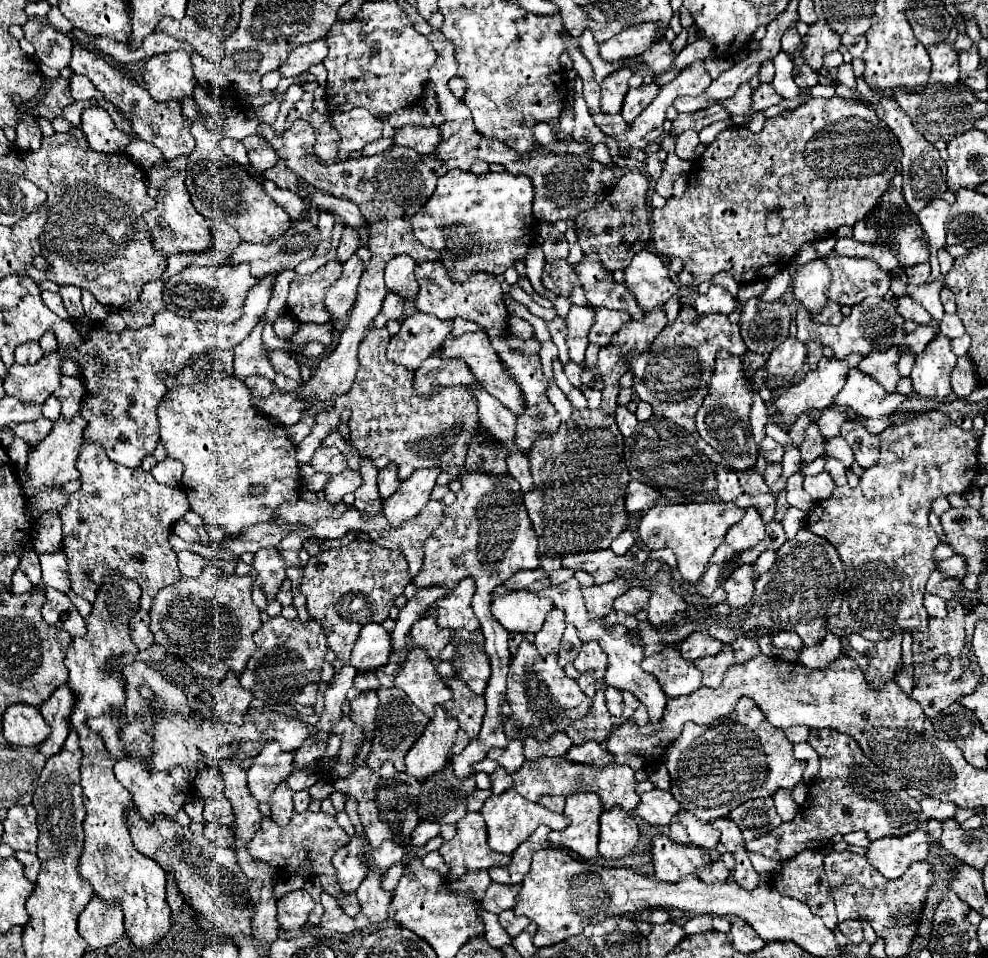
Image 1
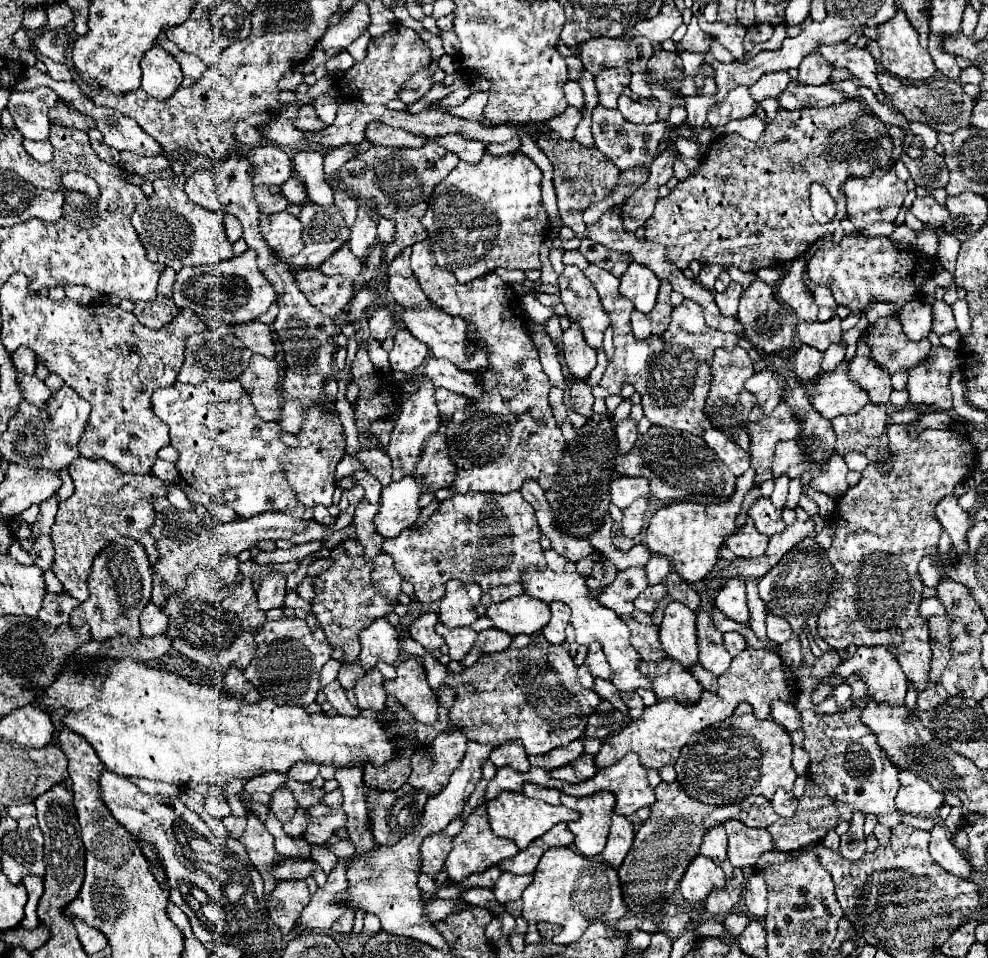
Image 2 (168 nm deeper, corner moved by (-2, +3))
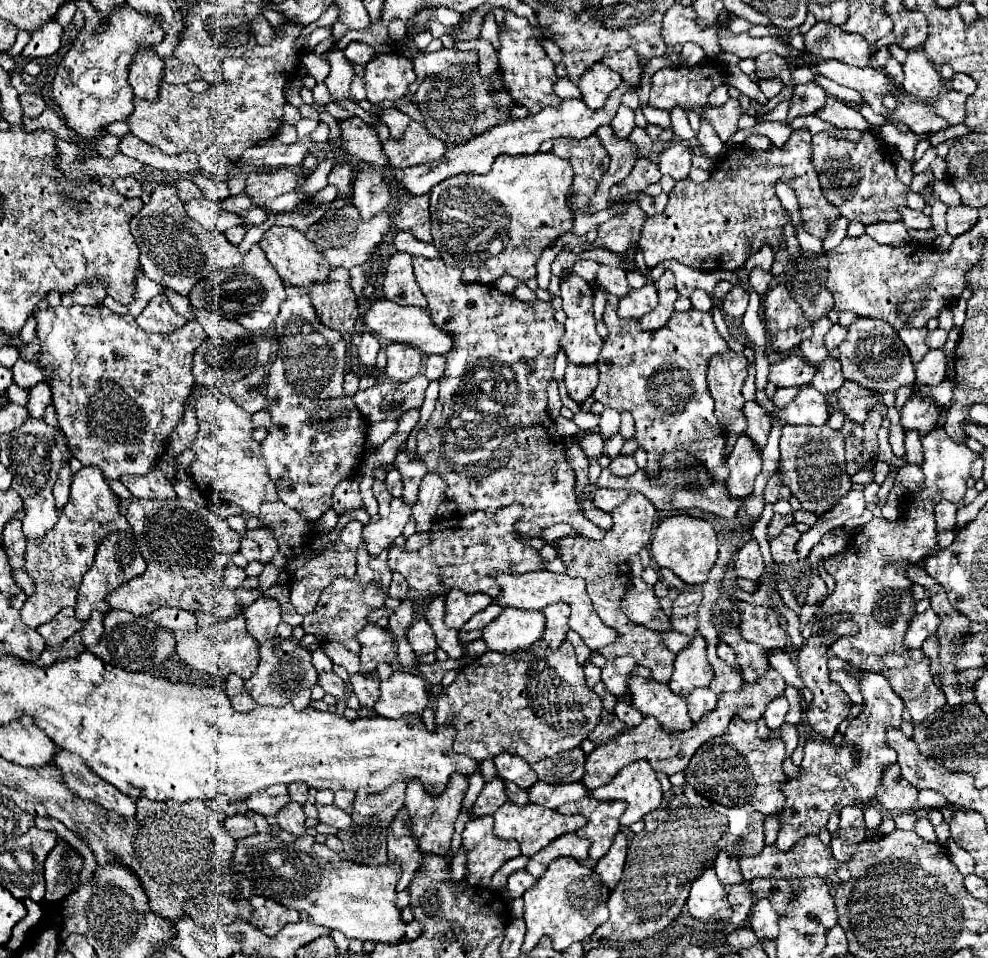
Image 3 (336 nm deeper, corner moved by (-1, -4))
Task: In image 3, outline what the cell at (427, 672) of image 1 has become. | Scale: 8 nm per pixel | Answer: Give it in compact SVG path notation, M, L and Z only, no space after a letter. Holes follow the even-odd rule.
M396 671L388 681L380 683L380 697L374 711L386 719L400 719L406 715L422 715L426 705L426 681L420 675Z

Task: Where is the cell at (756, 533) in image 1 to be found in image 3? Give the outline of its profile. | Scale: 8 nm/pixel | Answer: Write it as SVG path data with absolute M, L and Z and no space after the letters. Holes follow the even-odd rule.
M750 539L738 551L736 561L734 561L734 569L736 569L738 577L752 579L752 581L756 581L762 575L762 571L764 571L764 559L762 559L762 553L760 553L760 547L758 547L756 539Z

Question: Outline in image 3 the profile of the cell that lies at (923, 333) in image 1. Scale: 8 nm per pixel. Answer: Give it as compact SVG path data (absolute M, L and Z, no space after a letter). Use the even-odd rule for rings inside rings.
M860 317L856 323L850 325L848 335L838 349L840 349L840 363L844 377L848 381L856 381L862 387L884 393L884 391L896 391L902 385L910 385L916 379L914 363L908 355L908 349L900 341L898 333L892 329L892 325L880 319Z

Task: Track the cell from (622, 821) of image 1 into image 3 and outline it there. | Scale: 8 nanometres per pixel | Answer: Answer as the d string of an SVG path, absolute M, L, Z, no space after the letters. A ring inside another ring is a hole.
M618 831L610 851L598 861L598 865L594 869L610 889L614 889L614 885L620 881L622 867L626 861L626 849L628 849L628 839L622 831Z

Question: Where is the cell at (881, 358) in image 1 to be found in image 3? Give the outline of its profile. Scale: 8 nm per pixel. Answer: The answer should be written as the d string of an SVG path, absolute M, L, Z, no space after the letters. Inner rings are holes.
M844 381L844 385L838 389L838 401L848 419L852 419L854 423L864 423L868 411L882 405L882 395L864 387L856 387L856 383Z

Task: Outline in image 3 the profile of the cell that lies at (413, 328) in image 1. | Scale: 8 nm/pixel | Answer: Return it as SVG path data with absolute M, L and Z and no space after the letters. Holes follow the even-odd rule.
M392 343L386 347L388 365L386 365L386 377L392 381L408 381L420 373L422 367L422 355L414 347L408 347L404 343Z

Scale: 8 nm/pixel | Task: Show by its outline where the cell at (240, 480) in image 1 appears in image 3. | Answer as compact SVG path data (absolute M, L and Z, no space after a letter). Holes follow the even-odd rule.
M196 387L186 401L186 407L196 411L200 427L190 445L196 455L190 463L190 477L194 485L202 495L216 495L226 503L242 507L244 513L260 517L260 505L266 501L278 501L278 495L260 455L262 445L252 437L250 413L238 407L230 395L216 387Z

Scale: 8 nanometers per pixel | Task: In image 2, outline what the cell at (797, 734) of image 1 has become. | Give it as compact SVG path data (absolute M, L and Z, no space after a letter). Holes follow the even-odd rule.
M773 700L773 704L771 704L771 718L777 724L785 726L789 732L801 728L801 716L799 716L797 708L793 704L783 702L783 700Z

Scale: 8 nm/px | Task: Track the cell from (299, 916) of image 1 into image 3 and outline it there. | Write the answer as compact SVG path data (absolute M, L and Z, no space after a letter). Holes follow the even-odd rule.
M252 897L250 899L254 907L254 919L252 923L262 929L264 935L272 937L276 935L286 923L296 923L300 919L300 913L294 909L288 909L268 897Z

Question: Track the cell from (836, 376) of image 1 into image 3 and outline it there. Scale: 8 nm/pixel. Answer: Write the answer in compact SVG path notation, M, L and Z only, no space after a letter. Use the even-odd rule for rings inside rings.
M742 433L726 463L730 469L730 479L726 481L728 493L738 499L748 497L754 489L756 475L762 471L762 449L750 441L748 433Z

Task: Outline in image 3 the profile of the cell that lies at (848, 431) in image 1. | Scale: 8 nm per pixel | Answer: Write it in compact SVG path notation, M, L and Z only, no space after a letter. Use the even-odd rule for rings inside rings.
M872 411L864 423L844 421L840 433L846 439L846 471L850 475L864 469L880 453L878 447L878 429L882 427L883 416L880 411Z

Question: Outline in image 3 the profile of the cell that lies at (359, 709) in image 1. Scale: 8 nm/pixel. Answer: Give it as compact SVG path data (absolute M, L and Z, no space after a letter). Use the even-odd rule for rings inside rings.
M372 671L370 675L362 675L362 673L356 673L350 677L350 683L354 687L354 693L360 701L360 705L364 709L374 709L374 703L380 695L378 691L378 685L380 685L380 677L376 671Z

